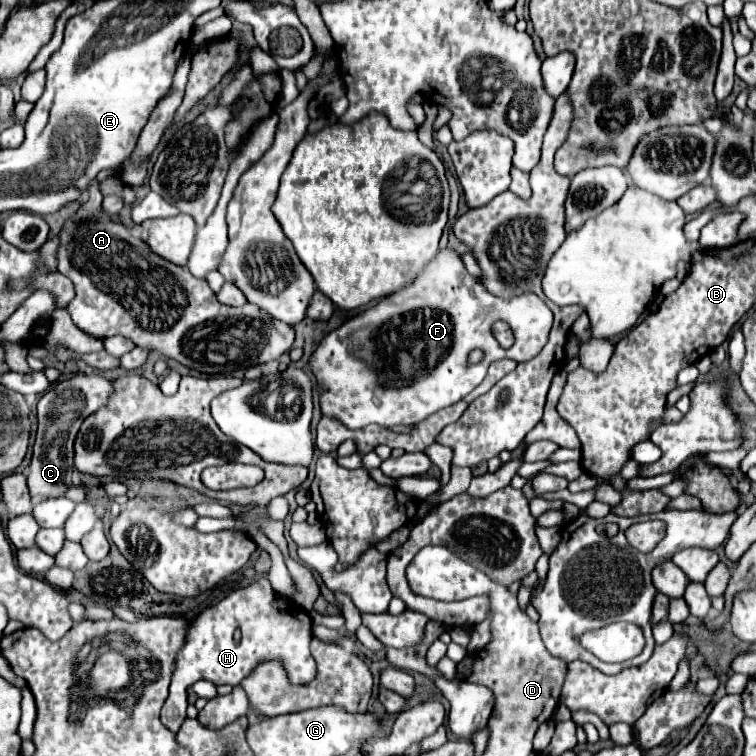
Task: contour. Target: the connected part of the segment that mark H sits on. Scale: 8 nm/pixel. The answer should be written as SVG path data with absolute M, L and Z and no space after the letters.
M262 574L246 588L230 592L216 606L200 612L188 632L182 650L174 662L170 694L161 709L160 719L170 732L178 732L187 717L187 689L196 680L210 680L212 684L236 686L242 678L264 662L280 662L290 684L312 682L318 674L316 662L310 654L312 620L308 612L294 600L276 596L268 574Z

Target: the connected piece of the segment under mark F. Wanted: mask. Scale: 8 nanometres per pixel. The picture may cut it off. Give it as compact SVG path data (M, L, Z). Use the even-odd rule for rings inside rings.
M450 246L442 248L436 258L424 268L422 276L414 284L402 288L390 298L366 308L362 314L344 322L340 328L332 330L310 356L308 366L320 386L320 410L342 422L350 430L366 428L368 424L378 424L384 428L396 424L418 424L430 414L456 404L466 394L470 394L486 376L490 362L512 358L516 362L526 362L534 358L546 344L552 326L552 310L536 294L518 294L514 298L498 298L490 294L478 278L468 274L460 254ZM504 320L514 332L514 346L504 350L492 336L492 324ZM472 348L484 350L484 360L480 364L466 364L466 356Z

